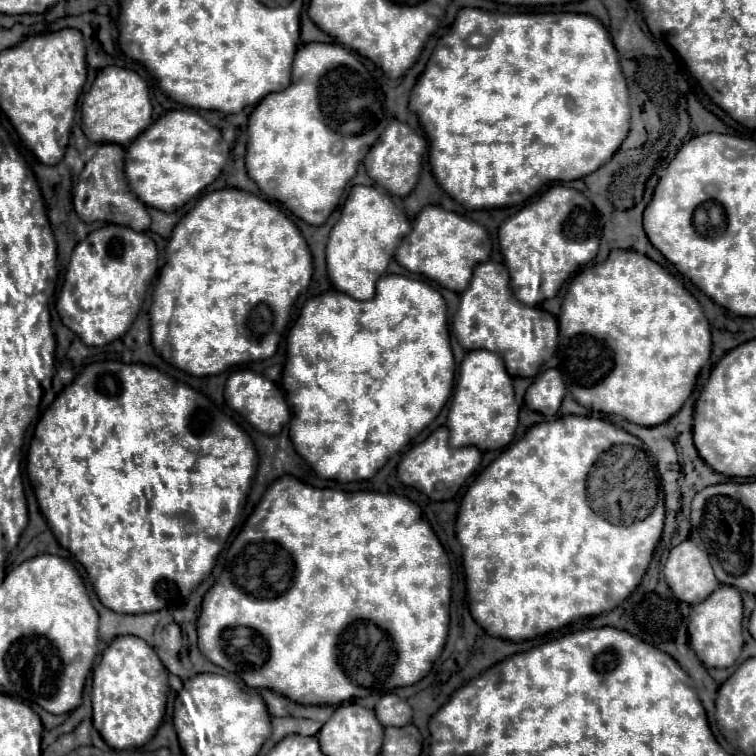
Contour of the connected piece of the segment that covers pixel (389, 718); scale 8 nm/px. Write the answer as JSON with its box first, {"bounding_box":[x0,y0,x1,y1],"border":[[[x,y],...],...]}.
{"bounding_box":[375,693,413,727],"border":[[[385,693],[377,707],[375,707],[375,715],[379,719],[379,723],[383,727],[387,725],[395,725],[395,727],[403,727],[403,725],[409,725],[411,723],[411,717],[413,717],[413,711],[409,707],[407,701],[403,701],[401,697],[393,695],[393,693]]]}

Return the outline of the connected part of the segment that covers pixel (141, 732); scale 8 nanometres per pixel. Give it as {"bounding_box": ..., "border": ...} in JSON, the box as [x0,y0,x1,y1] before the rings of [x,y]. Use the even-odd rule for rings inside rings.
{"bounding_box":[91,635,169,749],"border":[[[121,635],[121,639],[113,639],[113,643],[109,643],[109,647],[101,655],[99,665],[93,671],[93,691],[91,691],[93,725],[109,747],[113,749],[143,747],[153,739],[165,713],[165,703],[169,693],[167,675],[169,673],[165,665],[159,661],[153,647],[149,647],[149,643],[145,643],[143,639],[137,639],[135,635]]]}

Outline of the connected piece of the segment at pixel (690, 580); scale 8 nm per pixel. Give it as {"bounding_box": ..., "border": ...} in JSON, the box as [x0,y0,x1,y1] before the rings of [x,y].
{"bounding_box":[663,539,719,605],"border":[[[691,539],[669,551],[663,575],[673,595],[689,605],[705,601],[719,587],[709,555],[705,555]]]}

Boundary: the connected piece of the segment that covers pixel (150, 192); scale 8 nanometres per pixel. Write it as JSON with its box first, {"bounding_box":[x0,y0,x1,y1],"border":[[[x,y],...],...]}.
{"bounding_box":[125,109,229,213],"border":[[[175,109],[175,111],[169,111],[163,117],[159,117],[149,129],[145,129],[135,141],[129,144],[125,151],[125,175],[127,175],[131,191],[145,205],[171,213],[171,211],[183,207],[195,195],[199,195],[207,185],[211,185],[219,177],[227,157],[229,157],[229,145],[223,141],[221,131],[217,127],[209,125],[195,111]]]}

